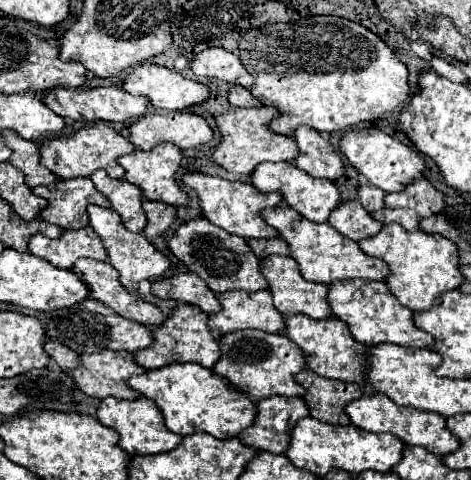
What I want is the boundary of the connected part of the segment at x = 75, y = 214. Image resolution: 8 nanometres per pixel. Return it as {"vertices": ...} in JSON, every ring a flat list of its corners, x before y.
{"vertices":[[88,177,62,179,56,185,34,187,34,195,40,195,48,201,42,209,40,219,46,223,58,225,60,229,82,229,86,227,86,207,100,205,108,207,106,197,94,191,94,185]]}

